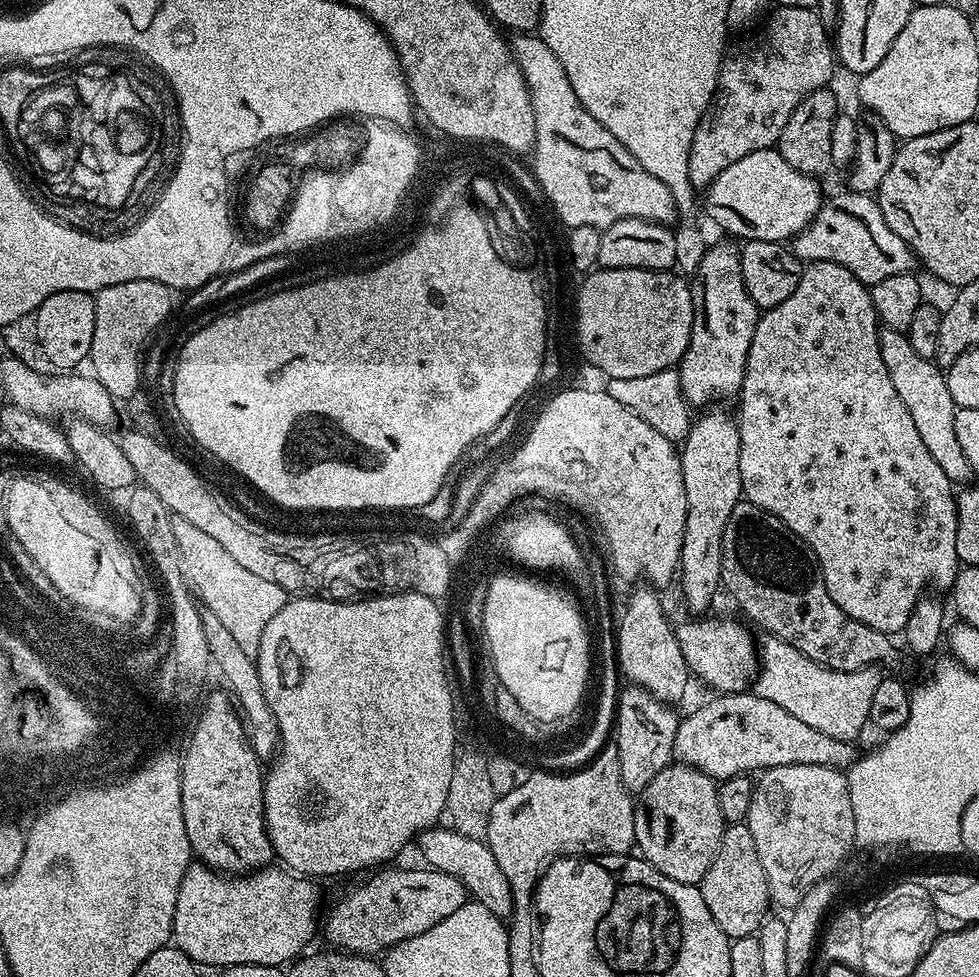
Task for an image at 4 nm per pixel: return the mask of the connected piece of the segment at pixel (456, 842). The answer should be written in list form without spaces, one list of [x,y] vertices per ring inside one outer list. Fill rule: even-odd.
[[[433,826],[421,832],[418,837],[420,852],[424,855],[423,863],[439,872],[450,874],[463,882],[465,888],[474,897],[475,903],[486,906],[490,914],[501,918],[511,917],[512,891],[510,882],[506,882],[506,874],[498,867],[494,854],[483,840],[475,840],[460,834],[449,826]]]

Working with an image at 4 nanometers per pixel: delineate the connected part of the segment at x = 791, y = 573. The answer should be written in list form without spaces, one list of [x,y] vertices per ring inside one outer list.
[[[741,499],[730,510],[722,538],[723,591],[736,599],[736,604],[770,636],[790,642],[806,658],[830,670],[862,670],[885,666],[896,656],[893,637],[879,632],[858,618],[850,618],[826,590],[816,555],[798,534],[794,534],[774,514]]]

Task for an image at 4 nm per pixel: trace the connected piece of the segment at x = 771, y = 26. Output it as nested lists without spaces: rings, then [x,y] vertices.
[[[777,7],[775,11],[767,17],[762,30],[741,39],[741,44],[736,44],[733,48],[731,45],[725,51],[716,79],[716,92],[694,130],[694,142],[690,142],[690,158],[686,162],[688,180],[699,190],[707,190],[714,178],[718,178],[718,174],[722,174],[726,166],[734,166],[738,158],[746,158],[746,154],[754,150],[773,147],[779,141],[786,122],[790,122],[794,106],[798,106],[798,102],[802,102],[806,94],[825,87],[832,76],[834,50],[819,15],[810,8]]]

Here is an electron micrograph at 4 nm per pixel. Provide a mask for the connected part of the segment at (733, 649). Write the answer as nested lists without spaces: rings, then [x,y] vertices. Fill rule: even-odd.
[[[730,620],[708,622],[679,622],[674,626],[675,640],[689,671],[720,694],[744,692],[755,679],[759,667],[758,648],[755,639],[740,624]]]

